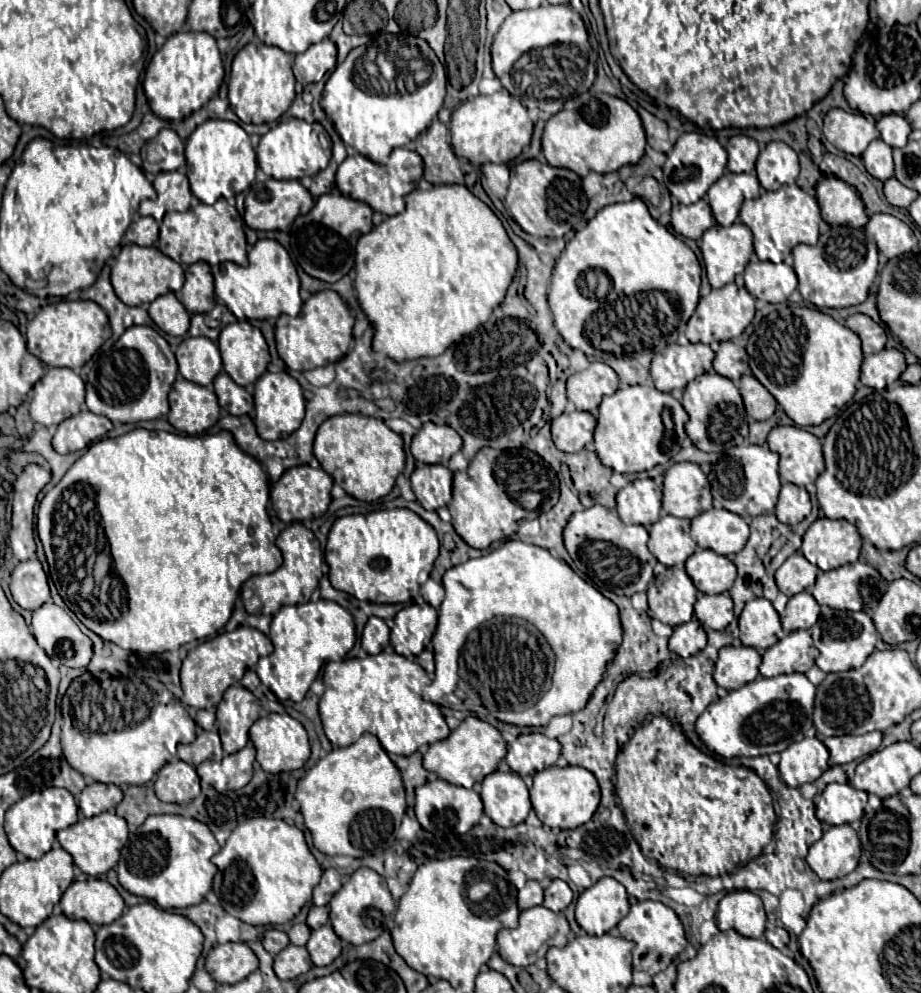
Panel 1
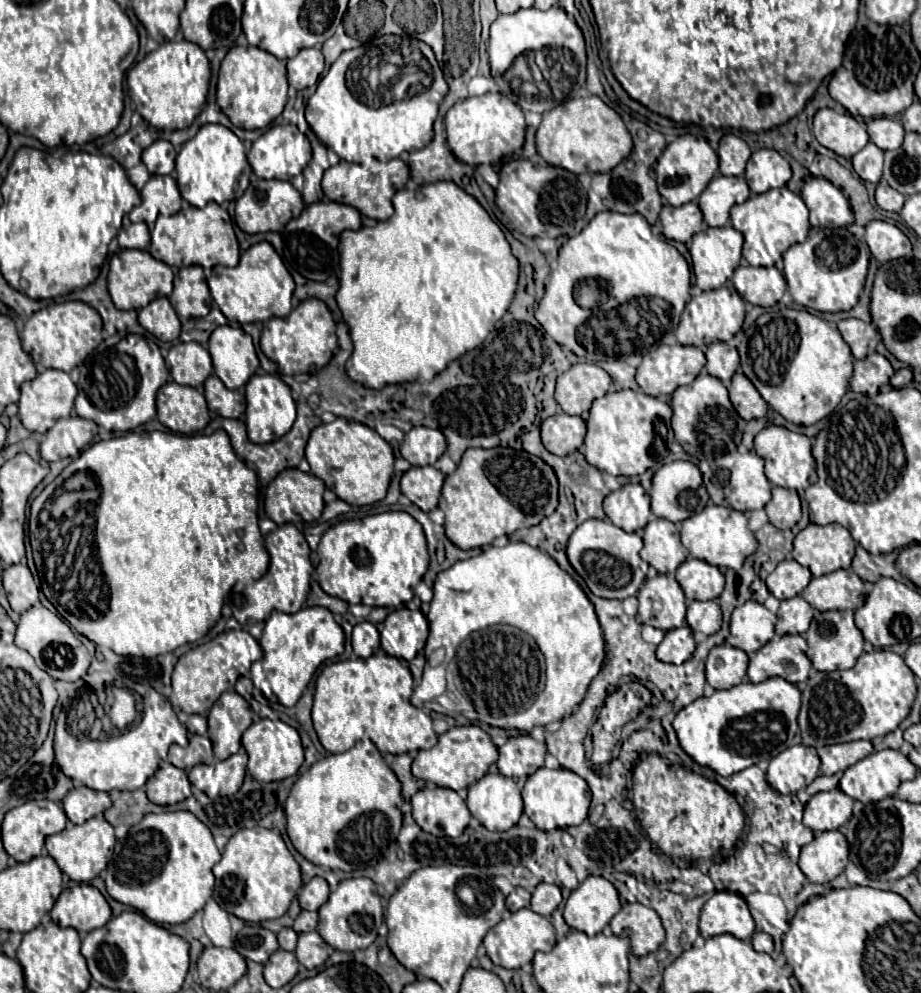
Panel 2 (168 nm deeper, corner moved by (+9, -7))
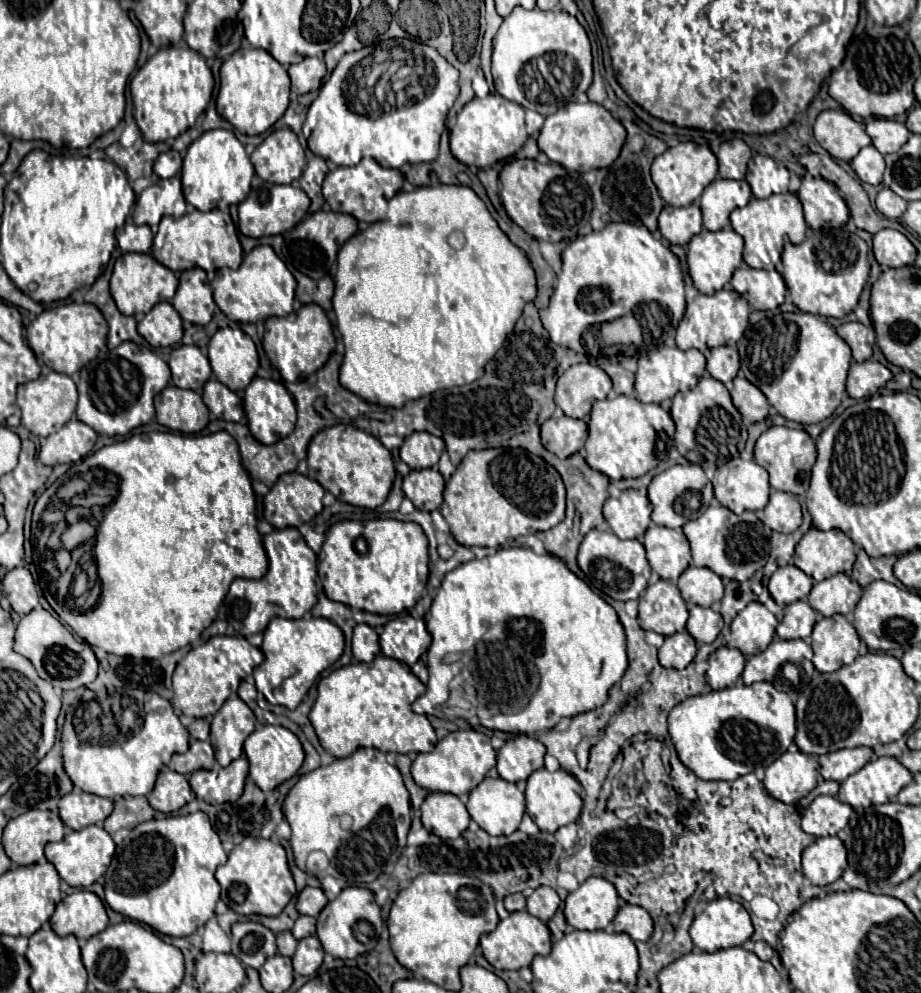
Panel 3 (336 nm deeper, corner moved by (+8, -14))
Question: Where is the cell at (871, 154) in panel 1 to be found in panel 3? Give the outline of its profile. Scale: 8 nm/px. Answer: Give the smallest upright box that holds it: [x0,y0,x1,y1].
[851,146,885,186]

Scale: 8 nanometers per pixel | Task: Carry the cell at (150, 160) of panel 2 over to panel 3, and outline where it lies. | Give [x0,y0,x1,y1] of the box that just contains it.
[153,150,181,178]

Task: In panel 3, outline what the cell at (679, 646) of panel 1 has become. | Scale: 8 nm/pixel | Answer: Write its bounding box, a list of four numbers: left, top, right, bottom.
[659,632,695,670]

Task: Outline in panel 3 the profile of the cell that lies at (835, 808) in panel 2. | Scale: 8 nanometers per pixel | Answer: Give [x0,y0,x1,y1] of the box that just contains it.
[801,796,853,836]

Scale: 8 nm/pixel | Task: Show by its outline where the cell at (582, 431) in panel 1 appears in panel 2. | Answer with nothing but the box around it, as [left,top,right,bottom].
[542,413,586,455]

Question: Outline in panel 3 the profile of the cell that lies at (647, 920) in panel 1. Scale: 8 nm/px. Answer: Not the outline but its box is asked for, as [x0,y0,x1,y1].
[613,906,653,942]

